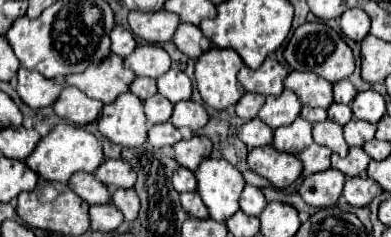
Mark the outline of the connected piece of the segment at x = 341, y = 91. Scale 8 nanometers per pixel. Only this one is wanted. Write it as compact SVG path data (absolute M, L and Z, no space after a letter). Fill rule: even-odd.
M348 79L334 83L334 101L336 103L346 103L348 105L356 97L356 93L358 93L356 87Z

